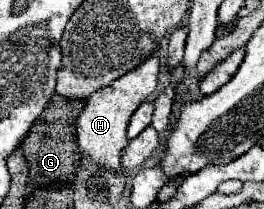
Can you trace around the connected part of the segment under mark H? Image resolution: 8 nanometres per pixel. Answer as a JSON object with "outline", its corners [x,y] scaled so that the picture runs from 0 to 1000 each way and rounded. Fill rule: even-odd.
{"outline":[[[591,234],[561,282],[545,282],[545,301],[530,301],[530,321],[508,321],[500,349],[462,359],[455,378],[424,388],[417,416],[386,416],[326,474],[326,512],[295,550],[295,703],[311,732],[333,732],[348,761],[379,770],[409,809],[432,818],[462,809],[455,732],[485,694],[477,665],[485,579],[500,541],[530,512],[530,493],[545,493],[545,474],[561,474],[583,445],[598,311],[606,311],[606,263]]]}

